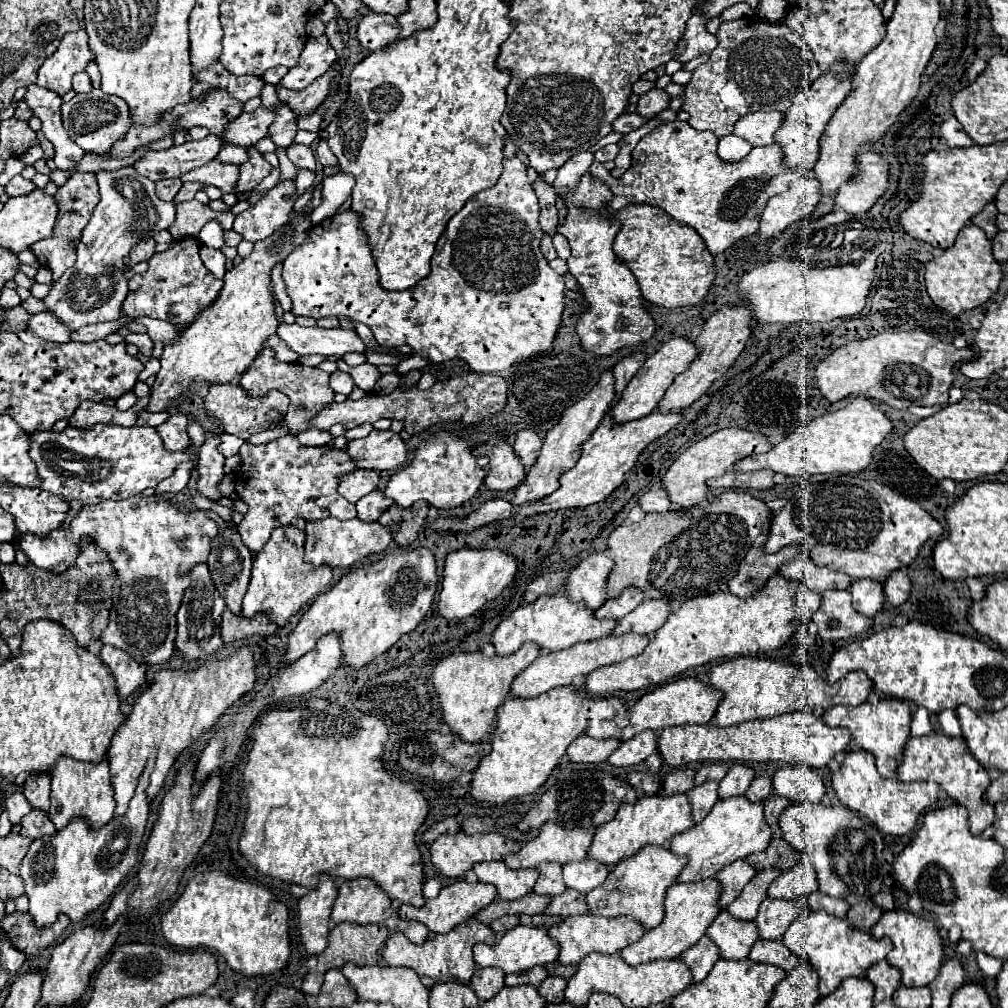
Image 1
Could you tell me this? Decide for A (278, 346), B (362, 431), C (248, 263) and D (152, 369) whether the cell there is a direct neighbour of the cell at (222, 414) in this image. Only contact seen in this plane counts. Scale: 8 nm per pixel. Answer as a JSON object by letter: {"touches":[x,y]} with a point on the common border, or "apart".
{"A":"apart","B":"apart","C":{"touches":[219,384]},"D":"apart"}

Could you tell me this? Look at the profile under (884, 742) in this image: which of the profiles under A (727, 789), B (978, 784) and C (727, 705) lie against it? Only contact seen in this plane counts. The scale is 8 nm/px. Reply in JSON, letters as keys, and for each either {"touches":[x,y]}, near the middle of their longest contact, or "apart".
{"A":"apart","B":{"touches":[901,758]},"C":{"touches":[844,705]}}

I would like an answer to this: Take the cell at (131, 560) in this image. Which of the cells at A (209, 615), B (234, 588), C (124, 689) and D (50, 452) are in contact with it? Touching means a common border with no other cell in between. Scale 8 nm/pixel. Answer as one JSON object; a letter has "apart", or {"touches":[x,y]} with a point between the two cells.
{"A":{"touches":[181,602]},"B":{"touches":[210,546]},"C":{"touches":[125,652]},"D":{"touches":[112,500]}}

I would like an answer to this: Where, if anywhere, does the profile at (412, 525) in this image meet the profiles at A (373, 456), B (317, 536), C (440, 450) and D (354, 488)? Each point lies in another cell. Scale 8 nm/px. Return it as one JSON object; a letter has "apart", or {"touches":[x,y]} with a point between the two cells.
{"A":"apart","B":{"touches":[387,526]},"C":{"touches":[413,504]},"D":"apart"}

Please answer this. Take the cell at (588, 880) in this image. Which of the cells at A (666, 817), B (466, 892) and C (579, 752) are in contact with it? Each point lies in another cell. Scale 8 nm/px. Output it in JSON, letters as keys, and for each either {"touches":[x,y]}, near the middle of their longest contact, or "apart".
{"A":{"touches":[599,862]},"B":"apart","C":"apart"}

